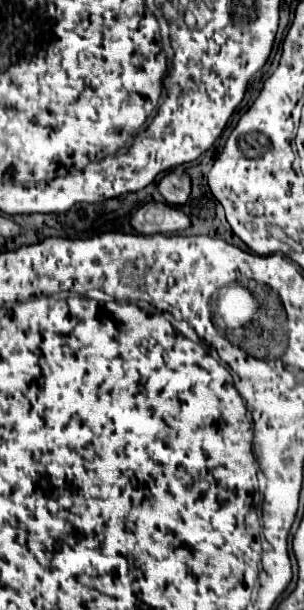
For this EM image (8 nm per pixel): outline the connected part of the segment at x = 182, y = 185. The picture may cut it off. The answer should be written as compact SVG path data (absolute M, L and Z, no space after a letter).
M167 174L159 182L159 192L171 206L183 206L191 194L191 180L185 174Z

